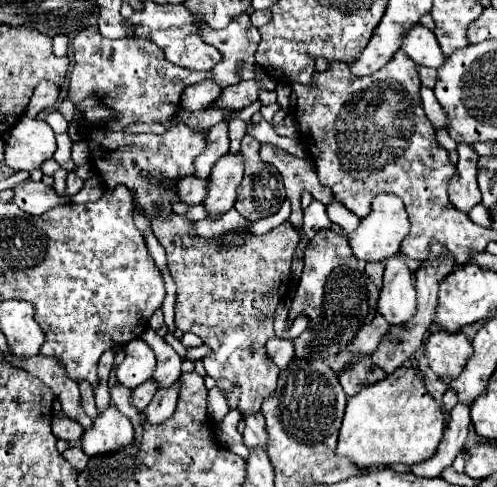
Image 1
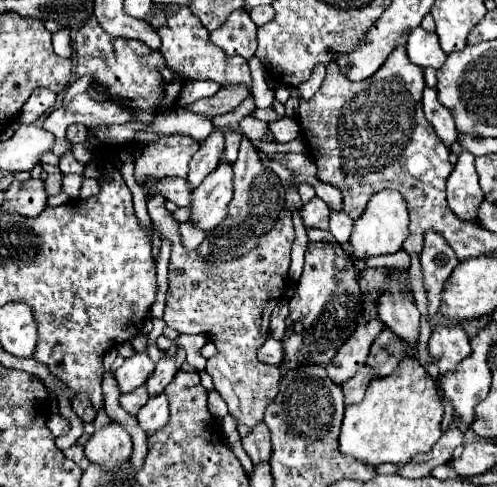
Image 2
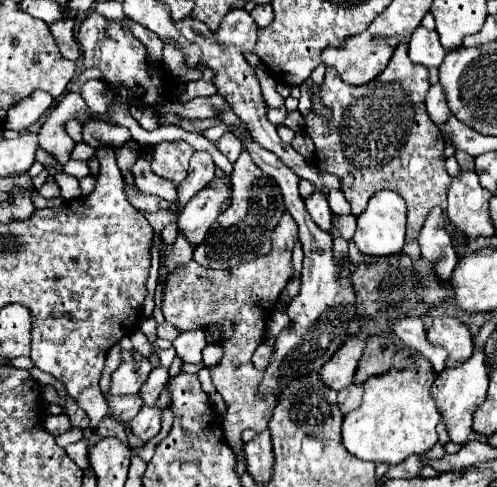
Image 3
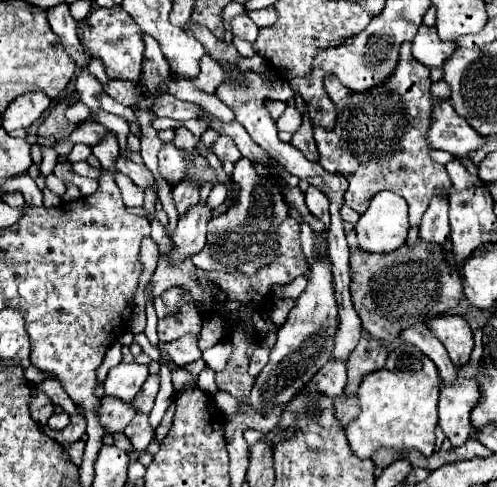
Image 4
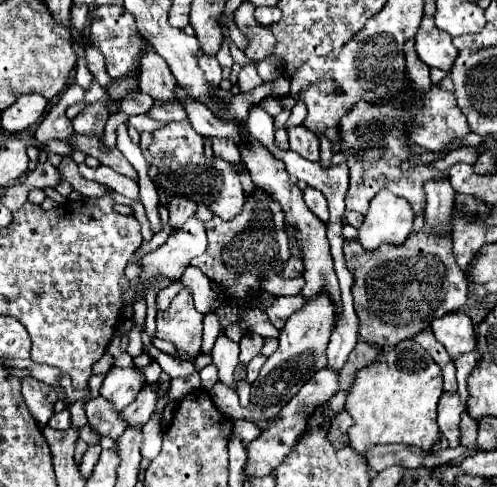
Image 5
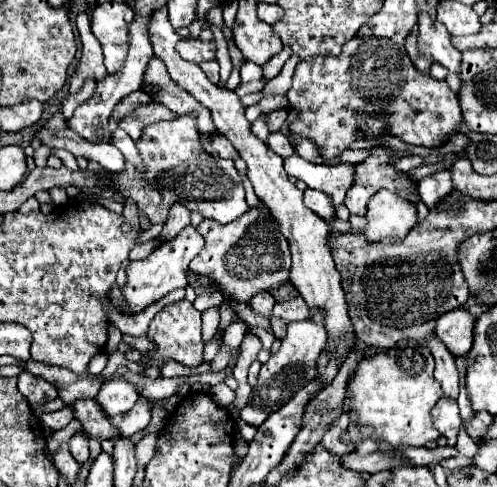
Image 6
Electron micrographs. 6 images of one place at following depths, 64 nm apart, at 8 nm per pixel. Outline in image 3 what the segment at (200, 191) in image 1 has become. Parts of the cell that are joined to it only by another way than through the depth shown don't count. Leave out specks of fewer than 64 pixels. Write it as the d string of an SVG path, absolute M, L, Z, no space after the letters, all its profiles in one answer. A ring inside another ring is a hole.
M140 156L134 166L130 168L132 176L134 176L134 184L138 190L142 190L144 194L154 194L160 196L168 202L176 202L176 184L172 184L170 180L164 180L160 176L156 176L150 168L150 164Z

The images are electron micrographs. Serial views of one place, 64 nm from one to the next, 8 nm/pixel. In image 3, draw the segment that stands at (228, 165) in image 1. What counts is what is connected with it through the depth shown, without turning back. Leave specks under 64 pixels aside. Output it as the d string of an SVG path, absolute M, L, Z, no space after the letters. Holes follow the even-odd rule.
M214 178L208 188L200 190L178 216L178 232L196 248L202 244L208 228L220 214L220 206L226 200L230 188L224 180Z

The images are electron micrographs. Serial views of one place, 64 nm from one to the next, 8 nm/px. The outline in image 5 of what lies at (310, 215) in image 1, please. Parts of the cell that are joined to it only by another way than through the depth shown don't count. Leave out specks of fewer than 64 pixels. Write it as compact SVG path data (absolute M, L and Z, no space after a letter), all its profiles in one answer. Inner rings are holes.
M306 188L304 190L304 202L322 222L328 222L328 204L320 192L316 192L314 188Z

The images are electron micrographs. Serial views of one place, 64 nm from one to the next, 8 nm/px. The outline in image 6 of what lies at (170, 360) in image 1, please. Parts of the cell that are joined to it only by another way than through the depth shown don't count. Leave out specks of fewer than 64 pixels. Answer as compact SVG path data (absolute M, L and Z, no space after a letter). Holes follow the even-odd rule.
M140 396L140 400L136 402L136 406L130 412L124 412L120 416L112 416L110 422L120 432L120 436L132 436L132 434L144 430L150 422L148 400Z

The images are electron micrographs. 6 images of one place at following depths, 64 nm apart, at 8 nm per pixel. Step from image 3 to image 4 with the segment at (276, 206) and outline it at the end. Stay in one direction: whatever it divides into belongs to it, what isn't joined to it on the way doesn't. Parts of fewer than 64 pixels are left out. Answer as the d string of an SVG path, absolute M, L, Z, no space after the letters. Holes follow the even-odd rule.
M240 158L236 162L234 174L232 178L236 180L236 184L240 186L240 198L238 204L232 206L226 214L220 214L216 218L212 218L208 222L208 244L206 248L192 256L192 262L200 268L200 270L218 270L218 272L244 272L244 274L252 274L258 272L260 268L264 268L264 264L272 264L272 260L276 260L278 256L278 226L282 224L282 220L288 216L288 208L280 196L280 192L264 178L256 176L254 166L248 158Z

